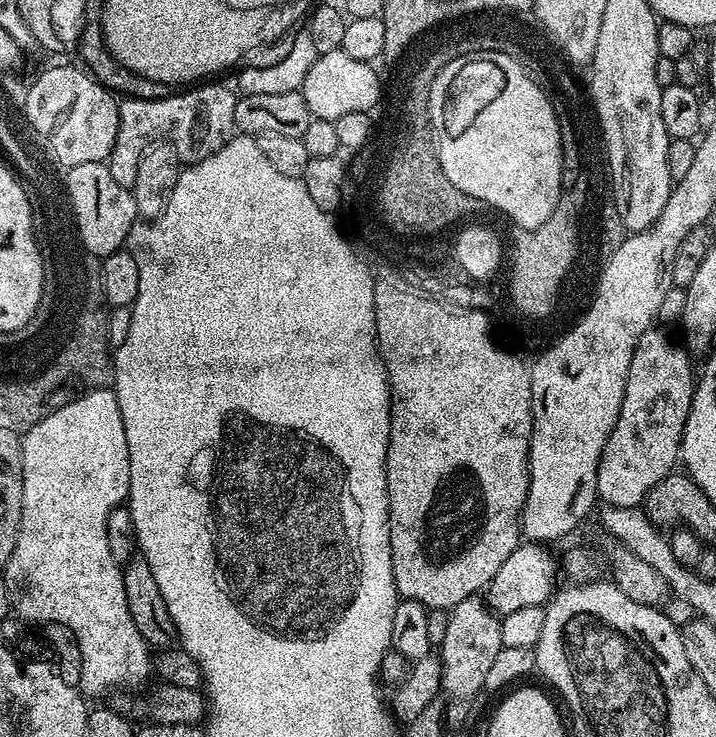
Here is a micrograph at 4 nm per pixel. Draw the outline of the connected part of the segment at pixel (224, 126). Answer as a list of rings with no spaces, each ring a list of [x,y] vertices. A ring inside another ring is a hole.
[[[196,86],[191,90],[180,90],[161,100],[124,98],[119,101],[118,134],[114,137],[114,150],[108,152],[106,161],[110,174],[113,176],[114,182],[118,182],[118,186],[129,190],[135,186],[138,162],[149,144],[153,142],[170,138],[171,143],[176,146],[176,151],[184,158],[192,155],[192,157],[200,158],[212,156],[216,152],[217,146],[228,143],[234,132],[233,125],[236,123],[234,110],[237,97],[235,95],[224,96],[224,92],[220,88],[200,87],[204,86]],[[204,111],[208,111],[216,119],[216,132],[210,133],[209,136],[196,136],[196,119],[199,118],[200,112]]]

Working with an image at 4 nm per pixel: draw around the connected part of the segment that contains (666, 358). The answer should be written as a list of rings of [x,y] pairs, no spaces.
[[[659,327],[649,328],[646,334],[642,334],[638,346],[634,346],[634,358],[630,358],[626,390],[622,394],[622,410],[600,455],[596,494],[608,506],[635,508],[643,505],[650,490],[654,490],[654,486],[658,486],[658,482],[662,482],[667,476],[673,475],[675,468],[672,467],[681,459],[680,442],[684,439],[684,424],[692,413],[693,357],[679,339],[676,341],[674,337],[667,336]]]

